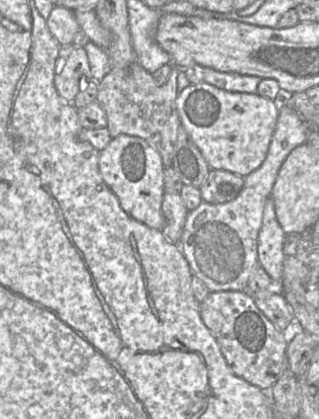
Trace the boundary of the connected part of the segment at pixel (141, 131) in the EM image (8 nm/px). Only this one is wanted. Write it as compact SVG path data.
M132 63L122 68L111 68L98 82L96 101L106 113L107 129L111 137L126 134L144 139L159 152L164 169L172 165L181 125L176 108L179 72L180 69L172 65L166 83L158 85L151 73L139 64Z

